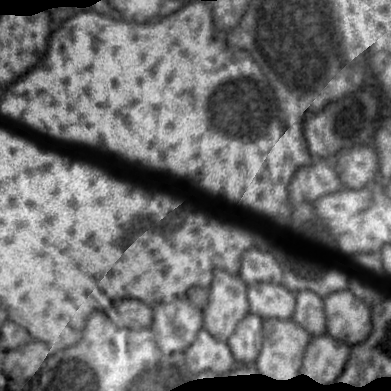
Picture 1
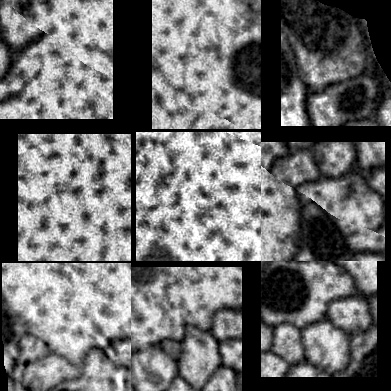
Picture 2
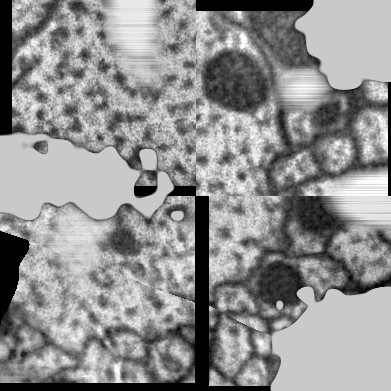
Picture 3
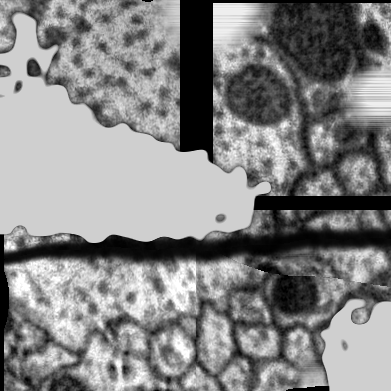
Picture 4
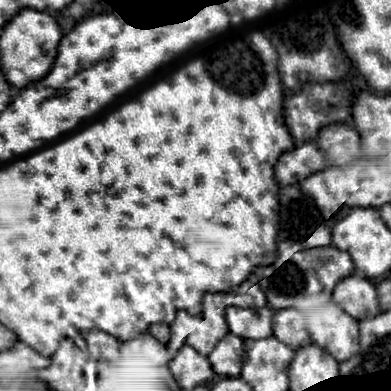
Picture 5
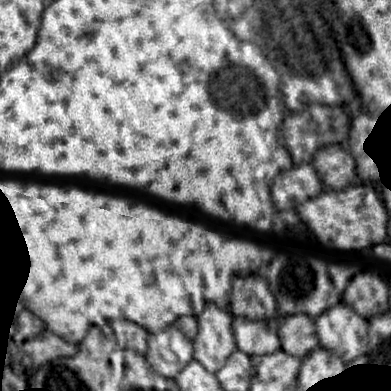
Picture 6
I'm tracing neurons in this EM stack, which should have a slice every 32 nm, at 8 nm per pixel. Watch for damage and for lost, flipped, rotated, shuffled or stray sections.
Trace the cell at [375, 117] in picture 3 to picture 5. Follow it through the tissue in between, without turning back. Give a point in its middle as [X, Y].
[385, 125]

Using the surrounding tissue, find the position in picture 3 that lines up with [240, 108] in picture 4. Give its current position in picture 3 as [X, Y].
[217, 93]

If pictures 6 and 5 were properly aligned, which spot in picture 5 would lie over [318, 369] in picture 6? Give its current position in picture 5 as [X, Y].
[311, 361]

